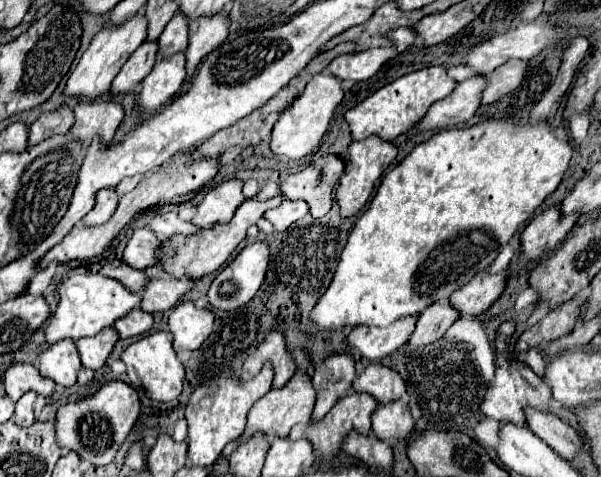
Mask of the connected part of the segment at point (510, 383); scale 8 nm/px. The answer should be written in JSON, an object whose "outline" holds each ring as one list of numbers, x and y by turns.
{"outline":[[506,321,500,325,498,333,496,333,496,351,498,351,498,363,496,363,496,379,494,379,494,387,488,389,486,399,482,403,482,413,486,417,496,419,498,423,512,423,512,425,526,425,526,407,534,407,538,411,548,411,550,409,550,399,552,399,552,391,550,387,544,383,542,377,538,377,530,367,526,367,524,363,512,361,508,357,508,339,514,333,514,323]]}

